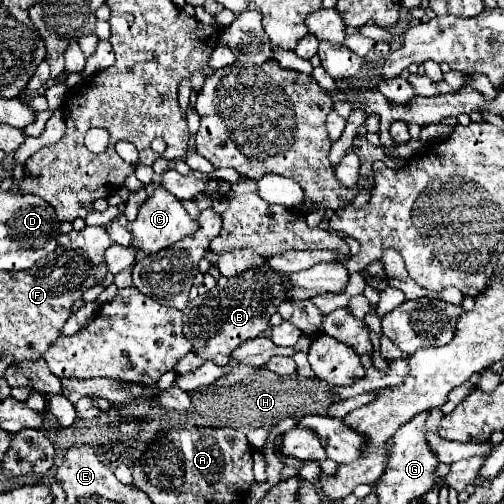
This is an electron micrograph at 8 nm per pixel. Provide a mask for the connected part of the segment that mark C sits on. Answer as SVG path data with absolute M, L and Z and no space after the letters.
M157 185L151 193L151 197L139 207L139 215L133 223L129 223L129 231L133 233L133 247L143 249L147 253L155 253L159 249L171 247L175 241L183 239L185 235L193 235L197 231L199 223L191 219L187 209L183 207L181 199L177 199L173 193L169 193L163 185Z

